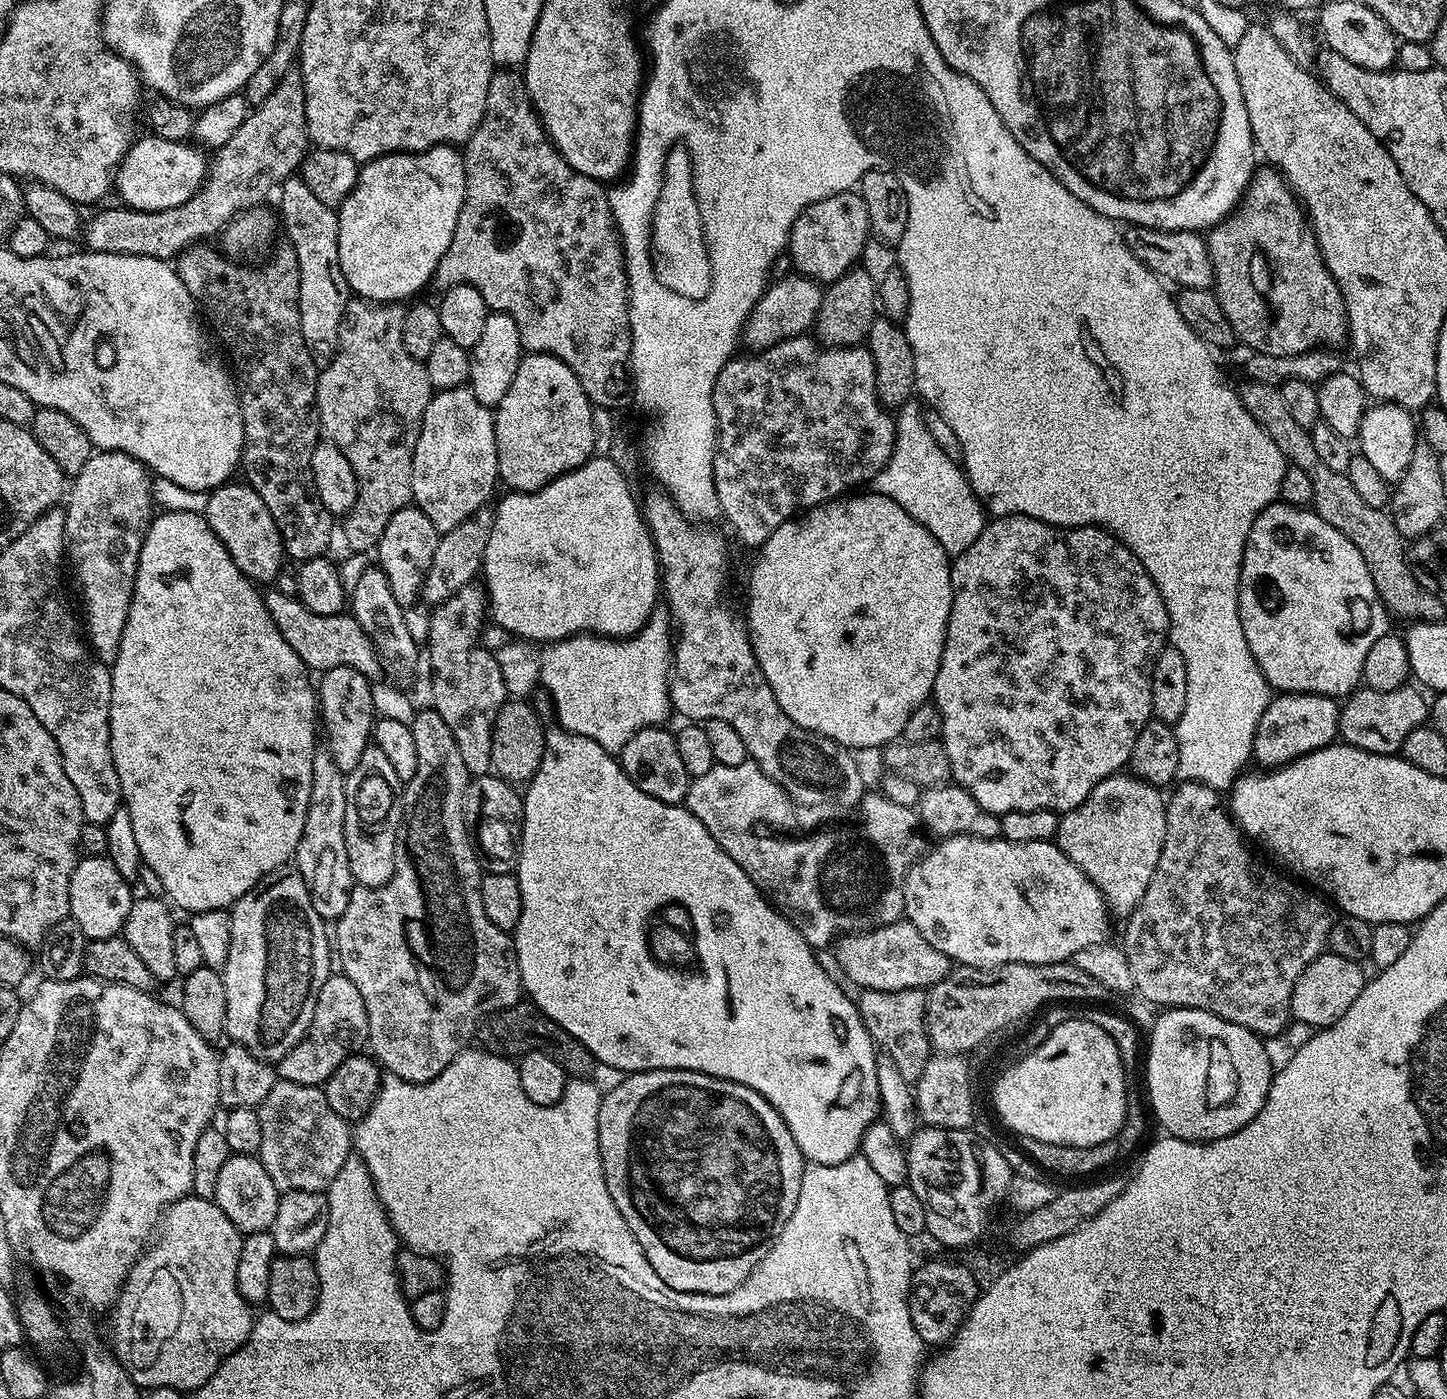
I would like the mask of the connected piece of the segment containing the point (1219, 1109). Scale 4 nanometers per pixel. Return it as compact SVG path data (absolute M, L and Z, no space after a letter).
M1170 1008L1161 1013L1152 1024L1148 1046L1146 1042L1148 1061L1143 1061L1142 1076L1146 1081L1147 1103L1152 1103L1152 1112L1164 1127L1163 1131L1179 1140L1211 1142L1242 1130L1242 1126L1250 1123L1264 1109L1272 1085L1274 1067L1264 1049L1265 1041L1255 1032L1234 1022L1226 1022L1206 1010Z

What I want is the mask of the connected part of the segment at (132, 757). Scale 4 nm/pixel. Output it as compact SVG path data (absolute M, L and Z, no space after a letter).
M161 511L148 525L140 551L130 614L122 630L118 658L110 671L110 754L114 758L114 770L118 770L120 798L134 825L134 838L138 842L143 867L147 871L149 868L160 879L163 895L184 914L231 909L236 900L266 874L285 867L296 855L302 826L306 826L312 767L318 747L318 692L311 680L310 669L294 650L290 650L290 642L286 642L278 626L274 626L274 618L270 618L270 610L266 610L261 589L234 566L234 558L230 558L226 546L222 546L201 513Z

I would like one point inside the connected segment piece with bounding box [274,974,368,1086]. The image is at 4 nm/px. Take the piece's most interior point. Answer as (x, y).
(339, 1028)

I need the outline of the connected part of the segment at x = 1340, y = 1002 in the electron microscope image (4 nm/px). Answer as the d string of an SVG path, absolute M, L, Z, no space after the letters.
M1331 950L1321 952L1314 958L1314 962L1306 966L1306 970L1302 970L1298 982L1294 982L1292 1020L1301 1020L1302 1023L1309 1024L1309 1029L1312 1030L1328 1028L1334 1022L1338 1022L1338 1018L1342 1018L1342 1014L1350 1010L1354 998L1362 994L1366 975L1364 976L1360 968L1363 967L1357 961L1342 958Z

